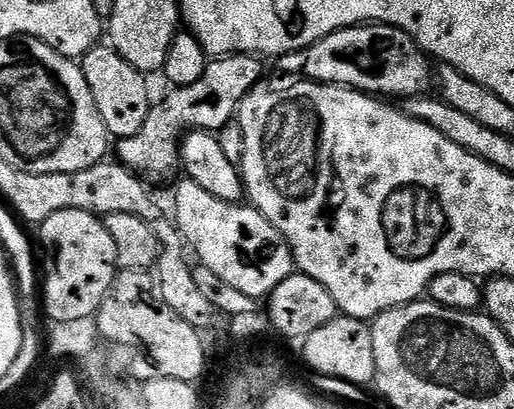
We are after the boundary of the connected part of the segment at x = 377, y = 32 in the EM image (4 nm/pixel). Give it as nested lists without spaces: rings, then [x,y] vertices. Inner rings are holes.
[[[358,24],[352,28],[342,28],[319,40],[313,46],[302,52],[291,52],[288,56],[278,57],[280,73],[295,78],[302,74],[308,80],[316,80],[319,84],[337,84],[341,88],[353,88],[356,92],[365,92],[376,98],[391,98],[387,96],[421,96],[432,91],[431,64],[426,52],[408,32],[394,28],[392,24]]]

